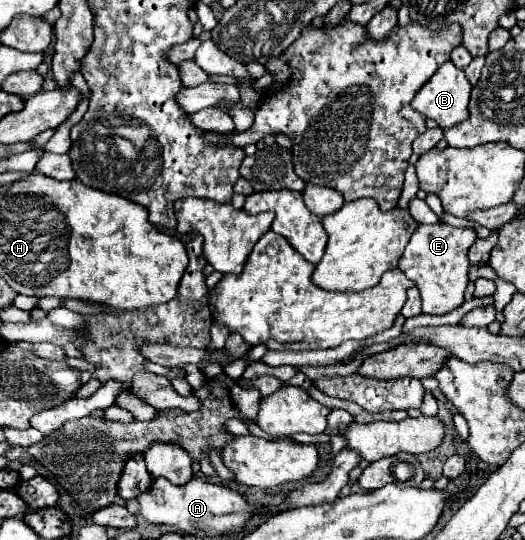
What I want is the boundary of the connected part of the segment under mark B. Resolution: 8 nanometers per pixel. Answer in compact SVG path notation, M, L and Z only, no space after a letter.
M451 61L445 63L445 69L439 69L415 95L415 99L411 101L411 107L419 113L423 113L427 119L437 121L437 125L441 129L445 127L453 127L461 121L465 121L469 117L469 97L471 97L471 83L465 79L465 73L461 69L457 69Z

